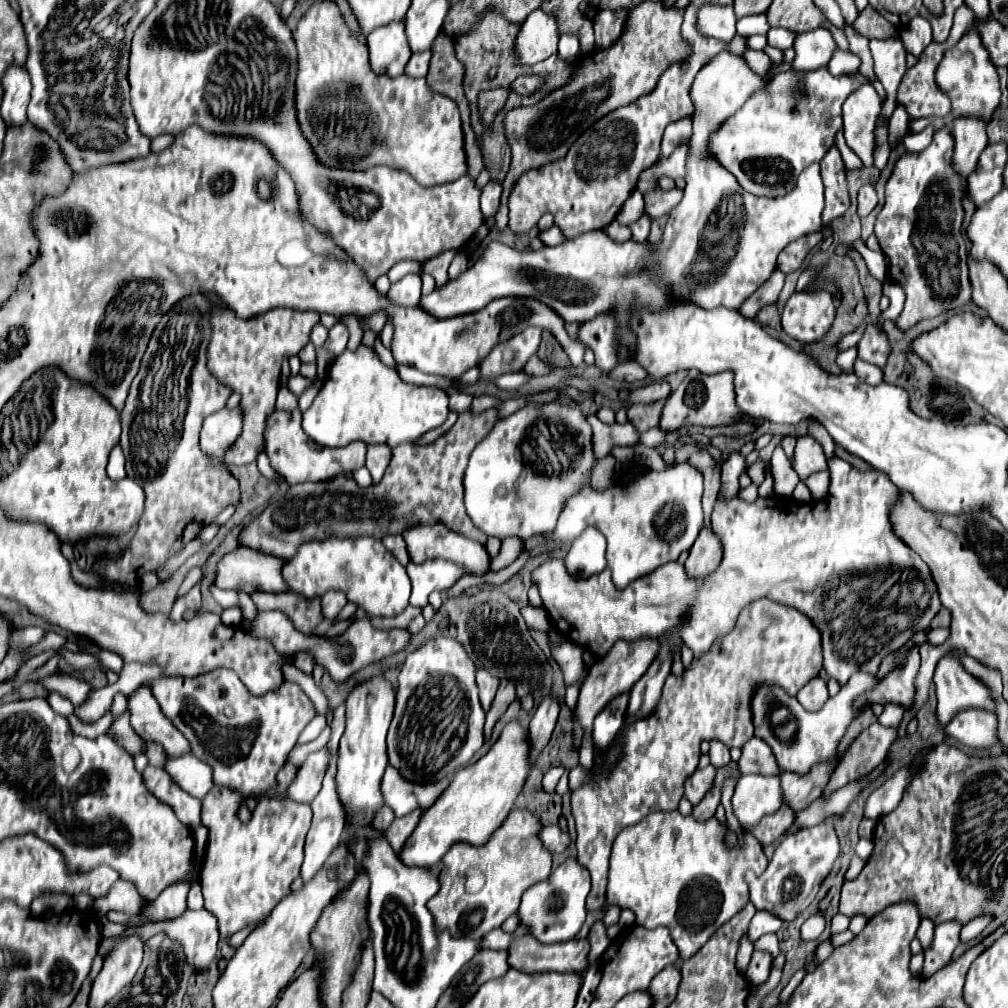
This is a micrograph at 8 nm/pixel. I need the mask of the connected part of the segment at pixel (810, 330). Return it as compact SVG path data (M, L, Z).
M795 292L781 314L781 326L791 338L813 344L819 342L833 326L835 300L831 292L799 294Z

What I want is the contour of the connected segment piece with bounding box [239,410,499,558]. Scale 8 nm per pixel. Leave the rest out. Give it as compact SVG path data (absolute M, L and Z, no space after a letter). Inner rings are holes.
M465 410L459 414L455 426L435 442L427 446L417 446L413 442L395 446L391 450L387 472L377 486L359 488L353 478L341 474L323 482L291 486L283 498L273 500L261 514L241 528L239 546L277 558L289 558L305 540L329 536L383 538L387 534L401 534L413 524L433 522L441 522L447 528L485 544L487 536L469 520L463 506L463 474L473 448L491 432L497 420L497 410L479 414ZM393 512L401 512L401 520L395 520Z

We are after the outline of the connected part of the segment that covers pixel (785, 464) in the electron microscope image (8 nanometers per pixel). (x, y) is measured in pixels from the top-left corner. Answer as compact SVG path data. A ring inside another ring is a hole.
M777 446L773 450L773 456L771 456L771 472L773 472L773 478L775 478L775 494L777 496L791 496L793 492L793 482L797 476L797 472L791 468L785 452L781 446Z

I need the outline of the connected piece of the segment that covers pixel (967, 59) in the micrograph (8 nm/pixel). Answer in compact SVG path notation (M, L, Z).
M969 30L957 46L945 52L943 60L937 66L935 82L937 82L937 88L943 94L947 94L951 100L953 118L971 116L971 118L981 118L985 122L991 122L993 112L999 106L999 96L1001 96L999 78L997 78L997 70L993 68L989 60L989 52L985 52L981 38L977 36L975 30Z

